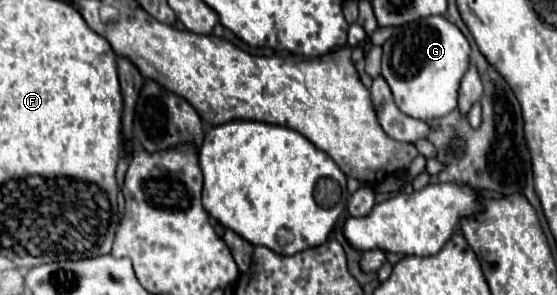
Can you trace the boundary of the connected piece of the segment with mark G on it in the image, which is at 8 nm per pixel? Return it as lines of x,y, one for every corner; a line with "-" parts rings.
425,17
415,23
397,27
393,29
393,35
383,43
381,77
385,77
387,85
391,87
395,105
413,119
431,121
451,113
457,107
457,91
463,75
467,73
467,67
469,67
469,41
445,17

